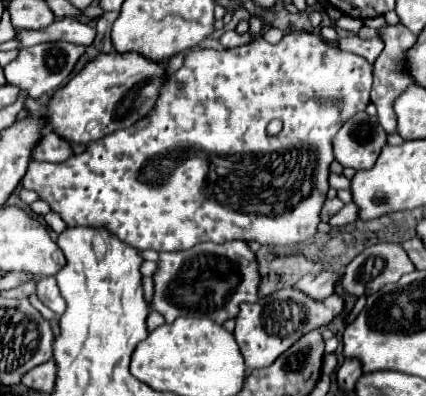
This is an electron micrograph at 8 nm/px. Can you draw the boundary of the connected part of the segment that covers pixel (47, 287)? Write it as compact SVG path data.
M53 276L43 278L43 280L37 282L37 296L39 296L39 300L41 300L47 308L51 308L55 314L61 316L61 314L65 312L67 302L65 302L65 298L59 294L59 288L57 288L57 282L55 282Z

